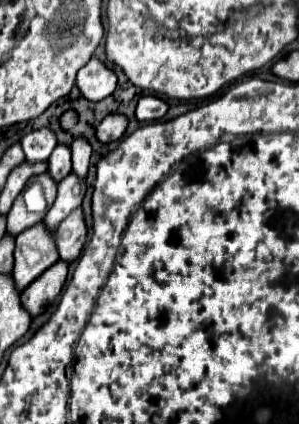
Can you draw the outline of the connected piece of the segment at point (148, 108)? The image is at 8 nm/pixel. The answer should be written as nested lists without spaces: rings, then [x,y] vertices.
[[[153,95],[141,97],[137,107],[135,107],[135,117],[139,123],[159,121],[165,113],[167,113],[167,103],[161,101],[159,97],[153,97]]]

